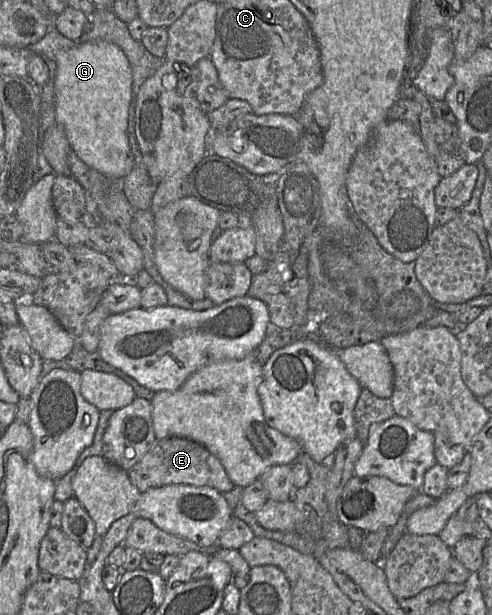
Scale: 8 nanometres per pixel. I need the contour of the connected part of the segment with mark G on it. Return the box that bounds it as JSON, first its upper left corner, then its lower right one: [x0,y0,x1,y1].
[55,40,134,179]

